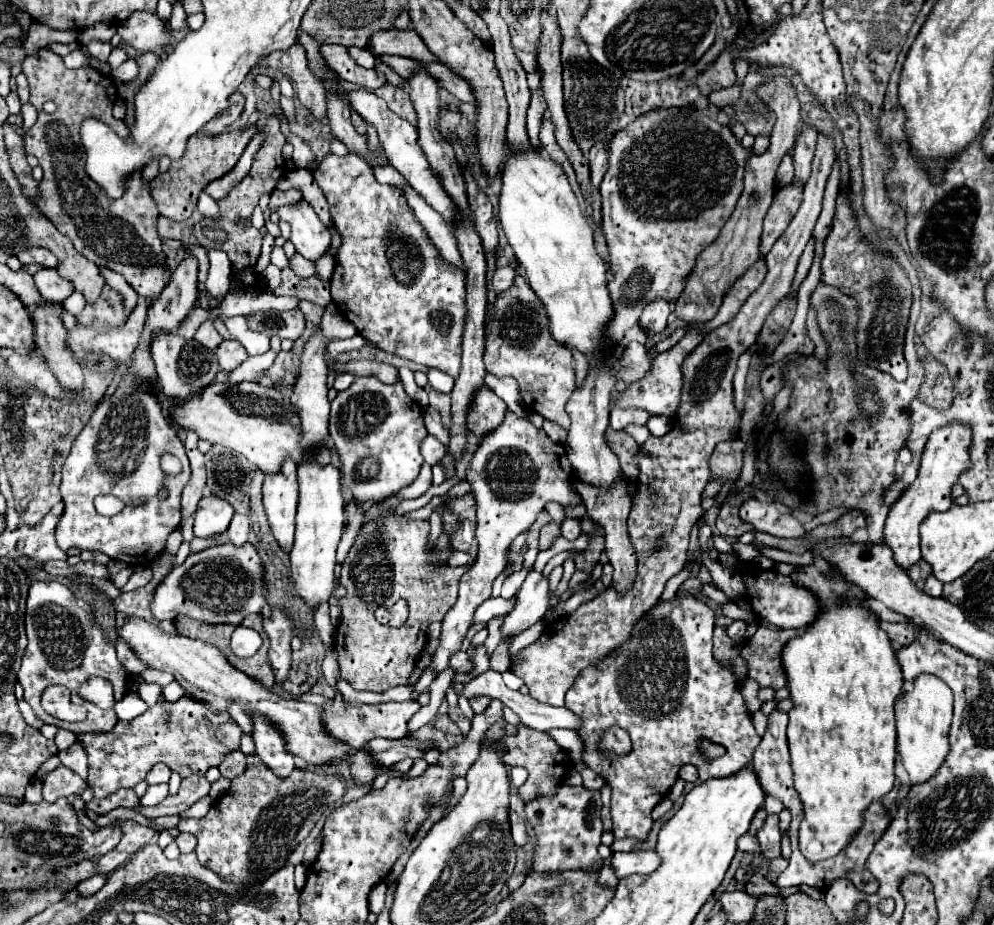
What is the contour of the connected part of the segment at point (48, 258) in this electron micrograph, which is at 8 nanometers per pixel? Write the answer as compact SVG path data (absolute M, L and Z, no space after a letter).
M28 249L24 253L18 255L22 265L30 265L30 263L38 263L42 267L56 267L56 257L52 251L48 249Z

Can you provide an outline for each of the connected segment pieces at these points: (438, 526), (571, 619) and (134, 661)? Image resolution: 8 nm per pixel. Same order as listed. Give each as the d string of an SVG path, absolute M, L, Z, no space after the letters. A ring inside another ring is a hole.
M432 512L430 518L430 525L431 525L431 530L430 530L430 539L429 539L429 545L428 548L432 550L436 542L438 540L438 537L440 536L443 527L442 527L442 521L437 512Z
M820 135L812 161L812 175L804 185L804 201L788 229L766 255L768 273L764 283L746 299L734 319L720 325L718 329L712 329L704 341L686 355L682 363L680 405L674 415L672 429L664 437L648 437L648 441L636 453L640 475L628 517L628 535L640 561L638 583L634 585L634 591L630 591L630 595L614 595L614 589L608 587L602 597L594 597L592 601L582 603L574 613L554 621L552 627L546 627L540 639L520 651L522 659L514 663L512 673L524 679L530 697L554 707L562 707L564 695L574 685L576 677L584 669L598 665L598 661L626 643L638 619L642 619L642 615L646 615L658 603L666 581L682 571L686 563L690 531L702 517L702 491L710 481L714 481L710 471L710 455L720 441L734 439L740 429L740 413L734 405L732 387L738 357L750 345L754 345L764 317L784 295L788 295L792 287L798 259L812 237L814 223L822 209L822 195L826 179L832 171L834 157L832 141Z
M122 637L116 639L116 651L118 651L120 663L126 667L128 673L138 675L138 673L142 673L144 669L148 669L148 665L146 665L134 651L130 651L130 647L126 645L126 641L122 641Z

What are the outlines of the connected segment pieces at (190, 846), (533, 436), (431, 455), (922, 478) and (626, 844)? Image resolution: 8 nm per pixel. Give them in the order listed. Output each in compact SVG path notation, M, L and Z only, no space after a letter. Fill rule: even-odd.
M180 833L180 835L176 837L176 843L178 843L178 847L180 847L182 853L190 853L190 851L196 849L196 839L194 839L194 835L190 835L190 833Z
M506 411L504 421L490 433L486 433L472 461L466 469L466 481L472 487L472 495L478 507L478 527L476 539L480 545L476 563L460 579L460 593L454 607L446 613L442 621L440 647L432 657L432 667L444 671L448 667L450 655L460 651L462 639L472 623L472 615L478 605L482 605L492 591L492 581L504 571L506 559L504 553L508 545L522 533L532 527L538 513L546 503L556 501L560 505L580 505L582 497L572 489L572 467L564 451L564 445L554 443L544 429L534 427L528 419L516 417L512 411Z
M431 434L424 437L420 449L422 449L424 461L431 466L440 462L446 452L446 447Z
M960 423L946 425L942 429L936 429L922 453L922 463L916 481L902 493L902 497L890 507L886 525L884 525L884 545L888 545L894 553L894 561L900 569L908 571L914 567L920 557L920 545L918 545L918 525L930 511L946 511L952 505L950 489L958 481L958 475L970 467L968 459L968 445L970 445L970 431L962 427Z
M616 837L614 843L610 845L610 849L612 849L612 851L632 851L632 849L634 849L636 845L640 845L640 843L642 843L640 839L628 839L628 837L626 837L626 839L618 839L618 837Z

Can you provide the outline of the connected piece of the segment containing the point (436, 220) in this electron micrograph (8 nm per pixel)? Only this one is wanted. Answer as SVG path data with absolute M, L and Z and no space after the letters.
M404 187L402 191L404 191L414 215L418 217L418 221L422 223L422 227L430 235L432 243L438 247L438 251L442 251L442 257L446 261L450 261L452 265L464 267L460 253L458 253L458 247L456 247L456 239L454 239L450 227L446 225L446 221L442 219L442 215L438 215L438 211L434 211L412 187Z

